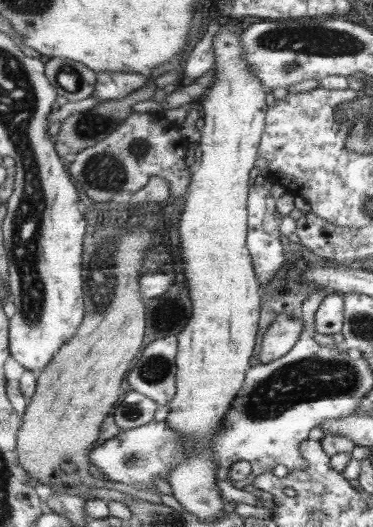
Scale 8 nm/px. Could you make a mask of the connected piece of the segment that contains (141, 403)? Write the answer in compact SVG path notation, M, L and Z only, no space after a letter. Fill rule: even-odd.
M129 390L124 400L113 411L113 418L115 424L118 424L123 431L126 431L151 423L155 418L157 408L157 402L151 397Z

